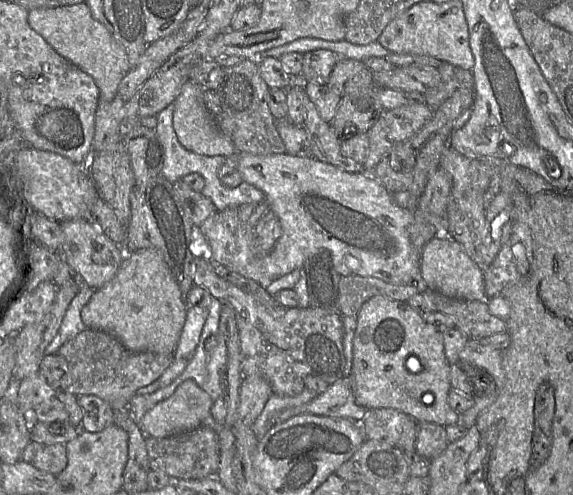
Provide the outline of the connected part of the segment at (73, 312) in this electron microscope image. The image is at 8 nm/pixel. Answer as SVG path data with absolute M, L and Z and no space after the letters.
M85 282L70 302L62 319L58 332L45 348L44 355L55 354L59 348L87 327L81 319L81 311L94 293L94 289Z

